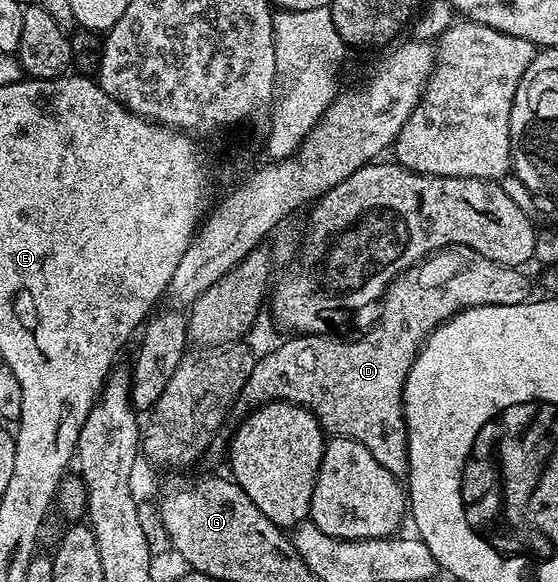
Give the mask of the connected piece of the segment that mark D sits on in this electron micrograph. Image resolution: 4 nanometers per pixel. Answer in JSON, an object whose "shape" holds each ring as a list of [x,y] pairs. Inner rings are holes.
{"shape":[[[446,246],[443,250],[437,250],[423,262],[396,275],[379,307],[380,323],[364,332],[369,334],[364,334],[353,342],[343,342],[328,334],[301,333],[299,336],[289,337],[292,338],[289,342],[274,347],[269,354],[261,353],[254,364],[254,372],[250,372],[242,392],[235,400],[230,411],[231,417],[243,419],[253,408],[273,400],[305,406],[329,435],[358,440],[363,446],[370,448],[370,456],[374,456],[374,460],[378,460],[382,468],[397,476],[407,475],[408,429],[404,419],[404,385],[421,346],[441,322],[449,322],[463,310],[475,306],[513,306],[529,301],[533,297],[532,286],[524,272],[515,266],[503,266],[494,260],[486,260],[486,256],[465,246]]]}

